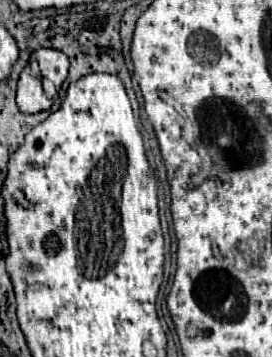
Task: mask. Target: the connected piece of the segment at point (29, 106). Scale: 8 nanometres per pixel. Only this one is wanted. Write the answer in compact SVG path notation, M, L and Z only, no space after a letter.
M24 67L20 73L16 103L22 113L40 113L52 105L52 99L48 99L42 91L42 83L30 75L30 67Z

